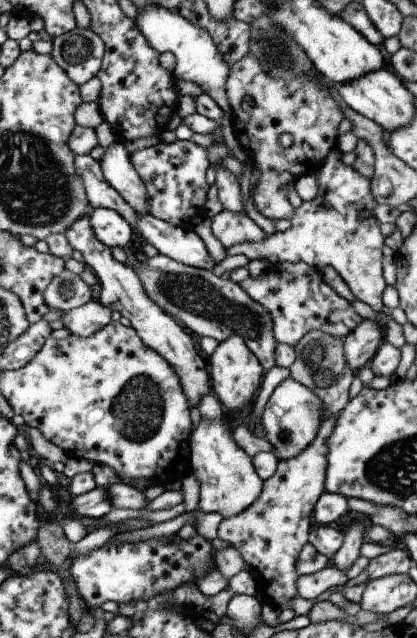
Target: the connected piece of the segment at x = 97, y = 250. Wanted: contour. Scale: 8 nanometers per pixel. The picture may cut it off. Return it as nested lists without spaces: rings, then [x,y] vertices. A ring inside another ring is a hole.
[[[90,211],[84,212],[82,218],[78,218],[70,228],[64,230],[64,236],[70,242],[73,250],[81,252],[85,264],[98,278],[99,283],[96,287],[97,300],[106,308],[118,311],[123,317],[127,318],[132,323],[134,331],[140,336],[142,342],[148,348],[156,350],[160,356],[166,358],[172,364],[172,368],[176,370],[176,374],[178,374],[178,378],[182,382],[182,390],[186,394],[189,407],[198,407],[202,396],[212,394],[207,357],[196,352],[191,333],[186,331],[172,317],[169,317],[168,314],[164,313],[146,296],[136,272],[128,264],[124,265],[115,260],[111,254],[111,249],[98,241],[90,225],[90,215]]]

